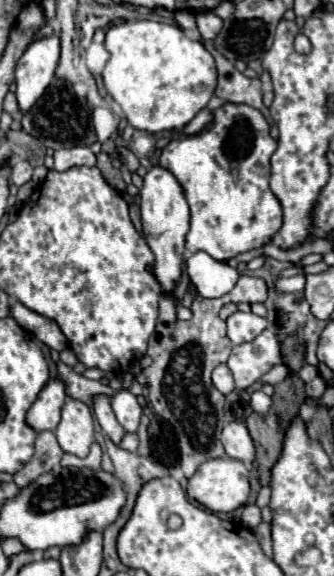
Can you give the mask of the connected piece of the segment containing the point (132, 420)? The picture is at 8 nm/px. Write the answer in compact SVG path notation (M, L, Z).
M122 389L122 391L116 393L116 397L112 399L110 405L112 405L114 415L120 421L120 425L128 433L136 433L138 425L140 425L140 417L142 417L142 407L138 405L136 397L130 391Z

